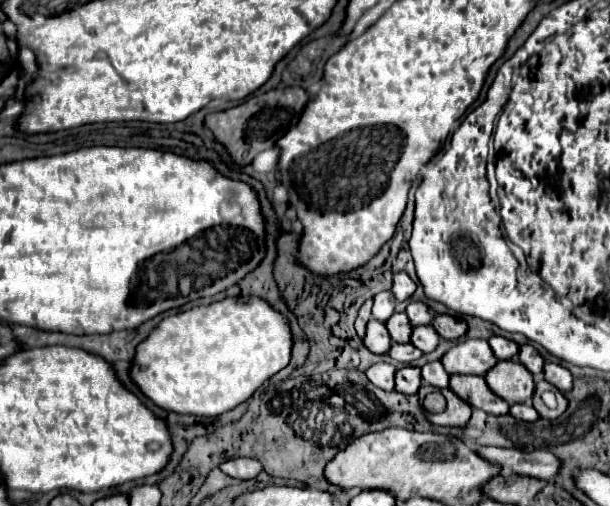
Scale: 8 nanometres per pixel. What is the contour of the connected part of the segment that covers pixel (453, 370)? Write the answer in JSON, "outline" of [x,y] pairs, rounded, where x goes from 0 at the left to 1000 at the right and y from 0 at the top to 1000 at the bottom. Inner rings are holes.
{"outline":[[[759,672],[743,684],[726,708],[723,719],[733,739],[795,739],[815,708],[802,688],[798,672]]]}

